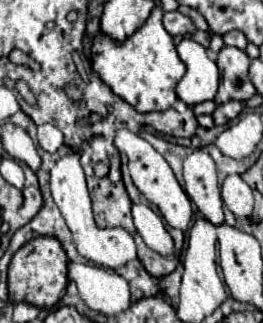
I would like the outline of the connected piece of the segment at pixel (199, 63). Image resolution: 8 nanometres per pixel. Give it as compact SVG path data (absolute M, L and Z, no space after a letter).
M183 38L177 46L177 54L185 64L187 72L183 80L177 84L177 96L187 104L195 106L205 100L213 100L219 86L219 70L213 60L209 60L207 50L193 42L191 38Z

